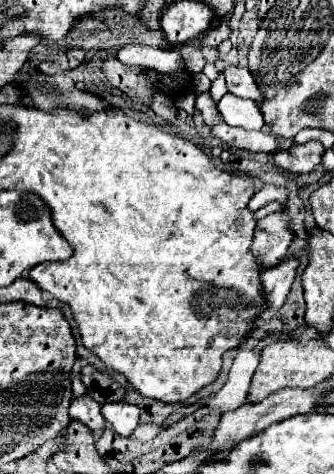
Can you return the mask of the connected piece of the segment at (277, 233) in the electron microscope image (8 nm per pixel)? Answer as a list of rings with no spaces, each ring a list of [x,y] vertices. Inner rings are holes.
[[[271,213],[257,223],[249,253],[261,263],[261,269],[269,269],[285,259],[289,243],[289,217],[283,213]]]

